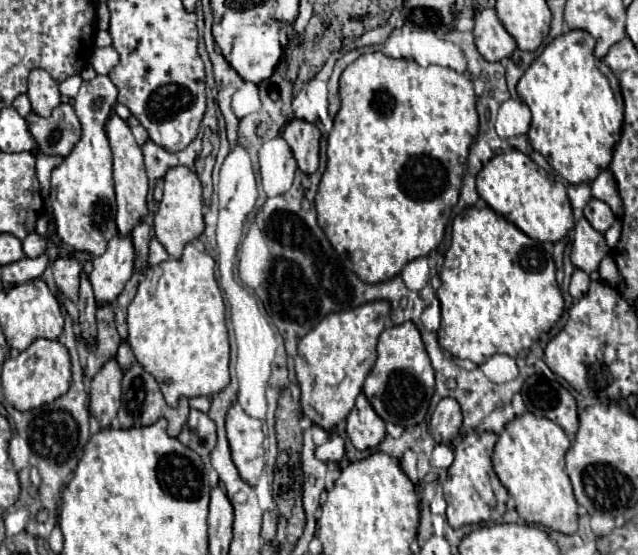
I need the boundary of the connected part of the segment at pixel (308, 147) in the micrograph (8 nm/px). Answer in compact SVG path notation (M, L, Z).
M291 119L283 129L283 139L293 151L293 157L299 163L299 169L307 175L315 173L319 167L319 139L321 131L307 121Z

